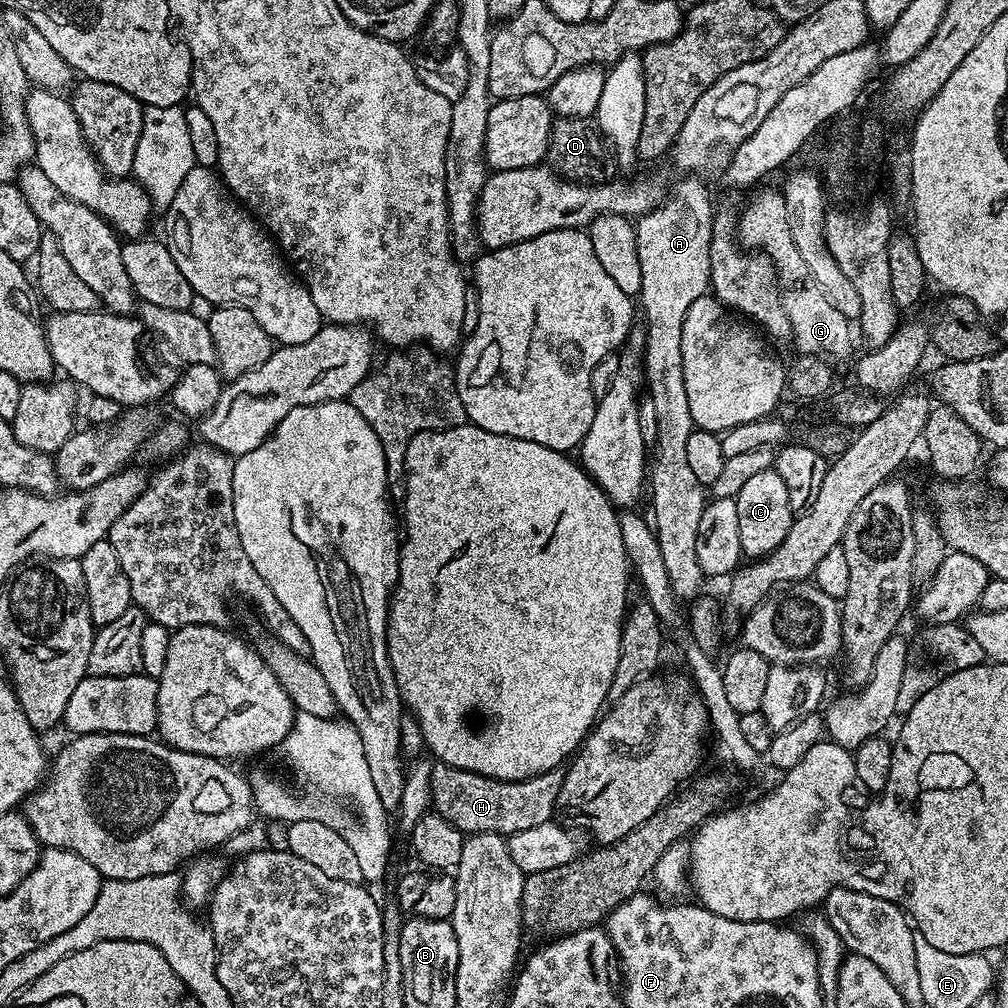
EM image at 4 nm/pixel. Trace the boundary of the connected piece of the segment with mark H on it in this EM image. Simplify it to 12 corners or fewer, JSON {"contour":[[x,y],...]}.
{"contour":[[436,762],[431,807],[507,838],[553,819],[565,773],[495,780]]}

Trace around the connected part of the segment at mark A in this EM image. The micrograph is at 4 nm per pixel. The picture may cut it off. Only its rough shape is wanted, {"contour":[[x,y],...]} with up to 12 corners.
{"contour":[[680,184],[635,221],[642,380],[654,402],[655,536],[680,602],[701,595],[705,485],[682,324],[709,295],[714,207]]}

